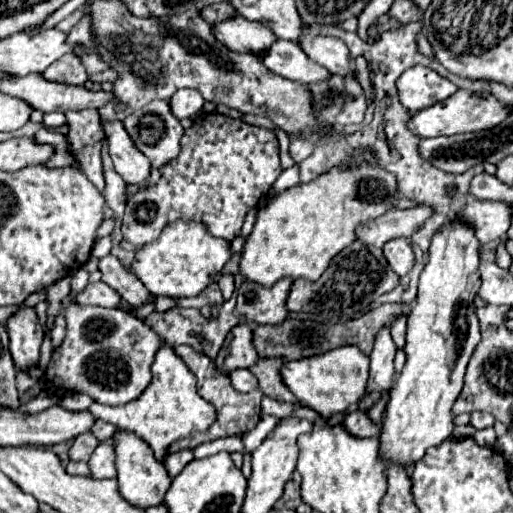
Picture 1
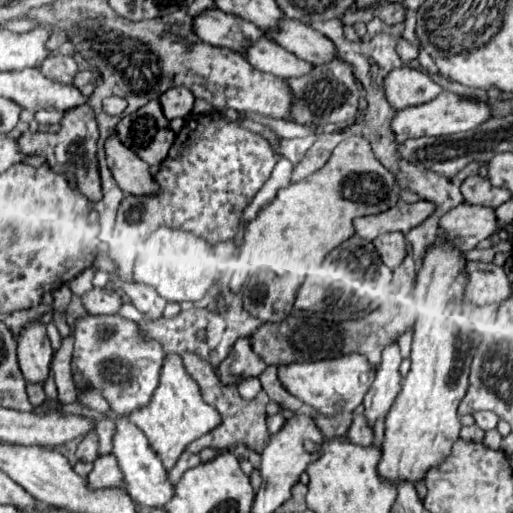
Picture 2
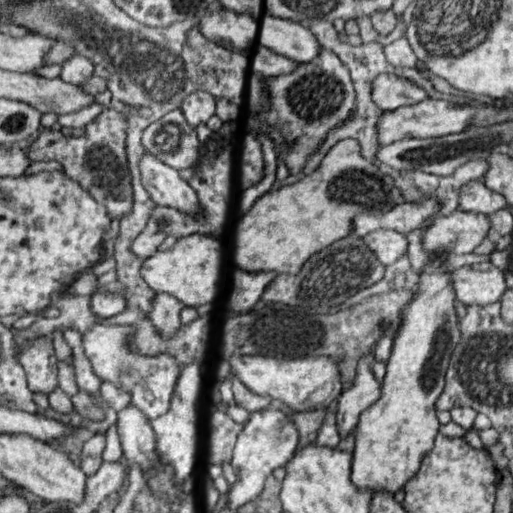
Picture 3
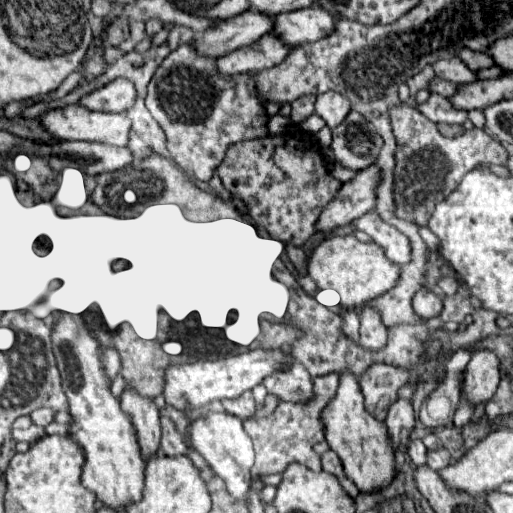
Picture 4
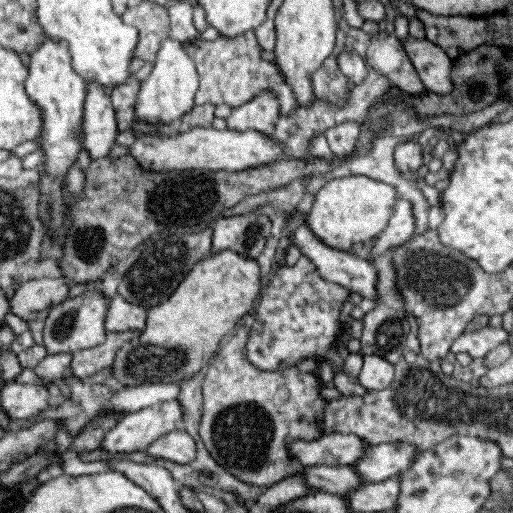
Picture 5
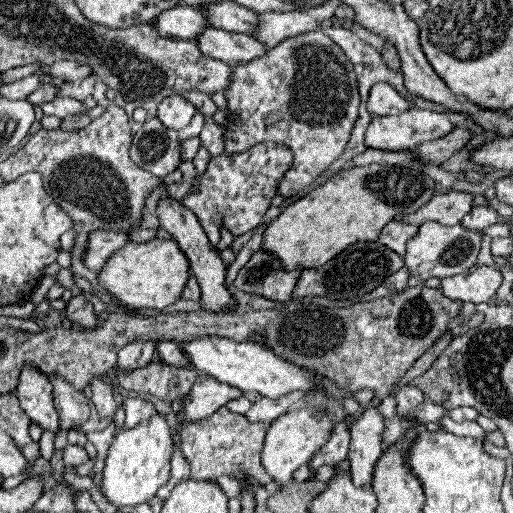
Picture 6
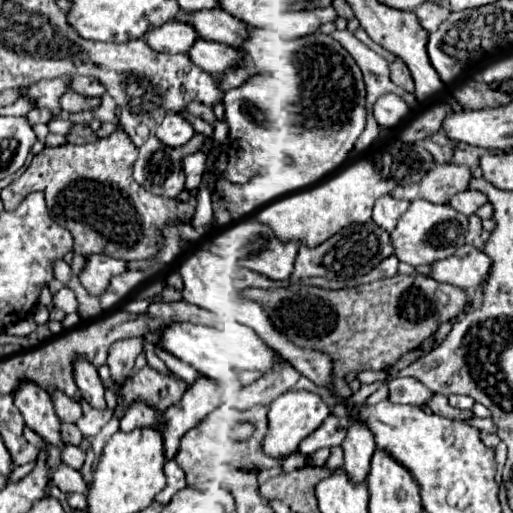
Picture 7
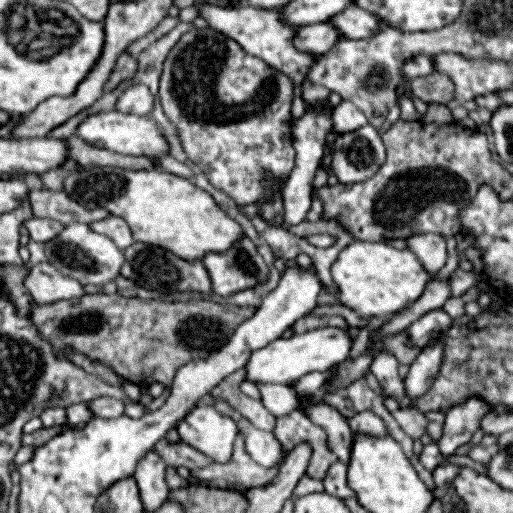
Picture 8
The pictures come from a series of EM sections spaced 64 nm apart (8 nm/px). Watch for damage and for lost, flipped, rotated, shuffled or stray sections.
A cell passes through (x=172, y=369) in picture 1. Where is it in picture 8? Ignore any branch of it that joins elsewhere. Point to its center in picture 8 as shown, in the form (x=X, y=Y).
(x=385, y=484)

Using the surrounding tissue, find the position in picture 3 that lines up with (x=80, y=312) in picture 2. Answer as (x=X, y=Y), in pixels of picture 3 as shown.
(x=88, y=312)

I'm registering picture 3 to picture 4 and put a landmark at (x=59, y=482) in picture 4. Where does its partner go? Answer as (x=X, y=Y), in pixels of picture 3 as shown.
(x=440, y=481)

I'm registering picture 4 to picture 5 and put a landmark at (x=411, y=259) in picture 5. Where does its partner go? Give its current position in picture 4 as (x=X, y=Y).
(x=402, y=208)

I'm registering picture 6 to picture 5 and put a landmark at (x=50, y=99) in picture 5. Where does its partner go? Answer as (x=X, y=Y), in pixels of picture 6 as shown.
(x=406, y=469)

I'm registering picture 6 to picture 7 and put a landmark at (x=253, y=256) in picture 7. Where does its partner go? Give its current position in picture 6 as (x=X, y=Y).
(x=262, y=277)

